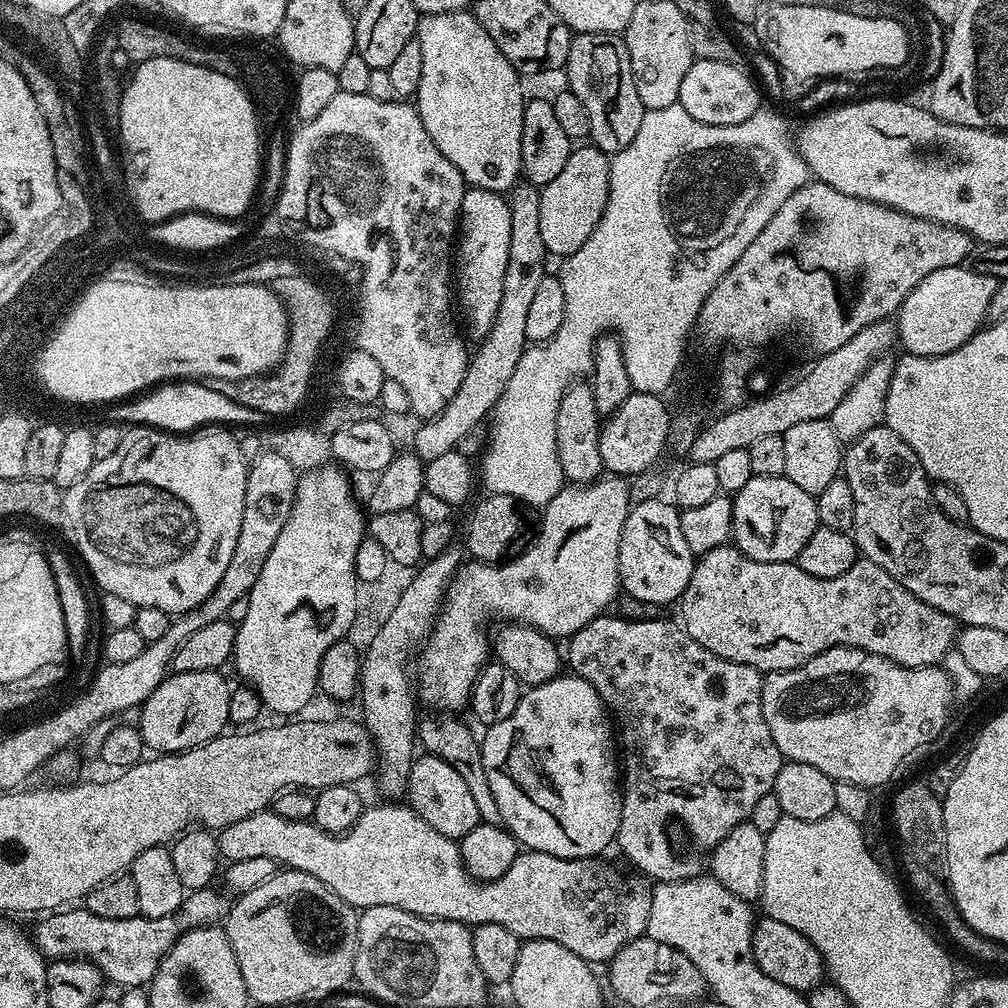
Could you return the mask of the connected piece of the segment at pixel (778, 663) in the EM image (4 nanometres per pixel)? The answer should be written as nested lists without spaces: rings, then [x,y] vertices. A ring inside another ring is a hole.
[[[735,546],[715,548],[695,561],[690,574],[690,582],[678,601],[679,608],[681,616],[679,619],[682,621],[682,627],[685,632],[690,634],[690,638],[694,638],[694,642],[706,646],[706,650],[710,650],[710,654],[718,654],[718,658],[726,658],[730,662],[754,666],[761,674],[785,672],[791,668],[800,668],[810,658],[814,658],[831,648],[861,648],[870,654],[878,654],[890,662],[901,664],[907,668],[930,668],[939,665],[944,657],[953,651],[958,631],[958,622],[953,616],[942,610],[934,610],[934,606],[922,602],[922,598],[914,598],[908,595],[906,586],[902,586],[893,576],[886,574],[886,570],[882,570],[882,566],[878,566],[869,560],[857,559],[856,564],[850,566],[850,570],[846,570],[846,574],[838,574],[838,578],[814,578],[814,574],[806,574],[806,570],[802,570],[794,562],[786,564],[782,562],[758,562],[741,554],[739,548]]]

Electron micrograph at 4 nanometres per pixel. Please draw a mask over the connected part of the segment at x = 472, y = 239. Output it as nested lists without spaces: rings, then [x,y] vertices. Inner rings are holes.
[[[469,187],[462,198],[458,243],[454,248],[454,296],[476,338],[487,336],[502,302],[502,282],[510,258],[510,206],[501,193]]]

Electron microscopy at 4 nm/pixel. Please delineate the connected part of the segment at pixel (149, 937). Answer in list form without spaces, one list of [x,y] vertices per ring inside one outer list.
[[[209,886],[200,888],[197,892],[188,892],[185,895],[182,906],[174,914],[166,918],[145,918],[138,915],[134,918],[98,918],[98,914],[90,914],[83,906],[72,906],[67,910],[56,910],[51,913],[34,931],[36,947],[44,953],[45,957],[52,960],[66,960],[69,958],[84,957],[92,961],[103,974],[105,981],[121,984],[121,989],[144,988],[151,984],[162,958],[172,949],[174,942],[182,933],[188,932],[191,928],[202,928],[215,925],[225,919],[230,907],[230,900],[223,891],[215,892],[215,887]]]

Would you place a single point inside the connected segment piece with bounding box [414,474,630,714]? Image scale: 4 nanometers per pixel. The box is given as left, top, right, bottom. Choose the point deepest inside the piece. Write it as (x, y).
(569, 576)

